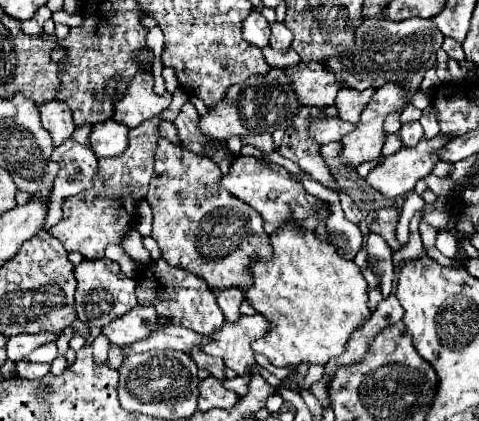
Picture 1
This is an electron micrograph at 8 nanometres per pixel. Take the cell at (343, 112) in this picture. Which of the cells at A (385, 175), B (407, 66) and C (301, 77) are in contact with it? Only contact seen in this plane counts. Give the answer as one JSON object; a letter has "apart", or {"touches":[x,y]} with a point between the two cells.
{"A":"apart","B":{"touches":[357,89]},"C":{"touches":[337,95]}}

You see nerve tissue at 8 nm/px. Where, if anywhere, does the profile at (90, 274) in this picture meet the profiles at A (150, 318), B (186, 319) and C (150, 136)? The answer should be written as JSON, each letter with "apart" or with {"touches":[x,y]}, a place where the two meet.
{"A":{"touches":[119,315]},"B":{"touches":[135,293]},"C":{"touches":[93,259]}}

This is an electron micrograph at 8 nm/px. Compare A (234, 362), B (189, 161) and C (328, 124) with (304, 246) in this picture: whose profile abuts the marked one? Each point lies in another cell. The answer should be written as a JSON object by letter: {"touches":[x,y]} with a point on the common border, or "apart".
{"A":{"touches":[264,334]},"B":{"touches":[258,258]},"C":"apart"}

